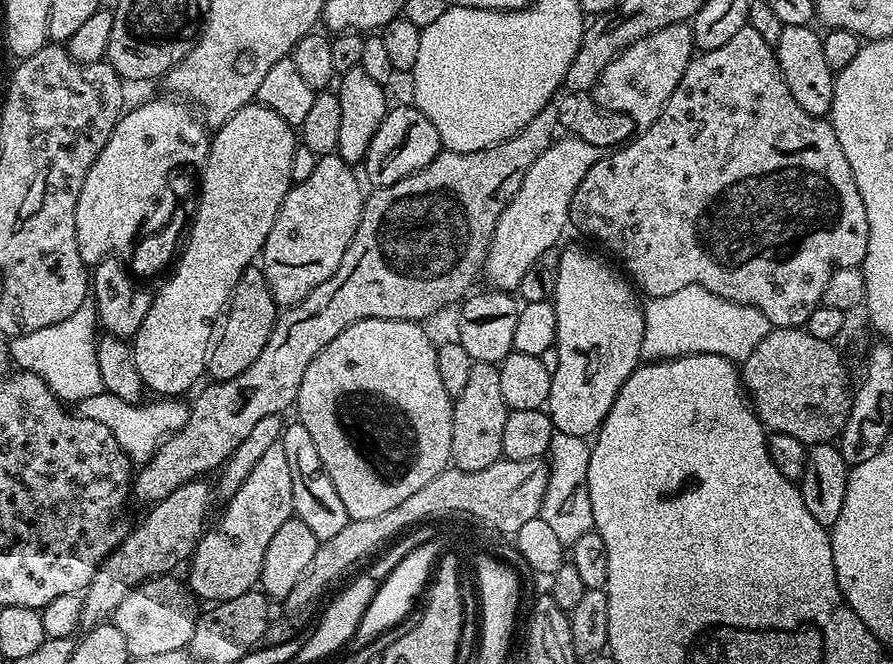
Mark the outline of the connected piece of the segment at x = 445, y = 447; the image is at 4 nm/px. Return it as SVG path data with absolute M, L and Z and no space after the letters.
M370 318L354 322L349 328L344 328L330 346L326 346L306 366L306 374L302 374L302 382L298 390L298 398L294 405L297 412L298 423L306 426L314 437L314 446L318 450L318 458L322 458L322 466L326 474L330 474L330 482L334 482L334 490L338 490L338 498L342 498L342 506L346 506L349 520L373 520L390 510L394 510L410 494L415 494L426 486L439 472L449 467L452 459L452 406L453 397L446 394L442 387L442 377L438 375L438 358L436 357L436 344L434 340L424 333L425 325L414 320L383 320Z

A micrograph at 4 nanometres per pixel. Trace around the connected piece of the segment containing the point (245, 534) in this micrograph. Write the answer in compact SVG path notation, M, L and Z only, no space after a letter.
M280 443L270 446L270 450L258 458L238 494L227 499L225 504L228 505L220 521L216 525L213 523L196 544L186 575L193 596L201 601L219 602L246 594L259 585L266 546L270 546L278 526L293 519L293 494L294 482L290 482L290 461L286 459L286 450L282 450Z

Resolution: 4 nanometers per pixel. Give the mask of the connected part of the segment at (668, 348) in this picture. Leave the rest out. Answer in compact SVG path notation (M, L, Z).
M697 284L682 286L682 290L674 290L674 294L653 296L643 305L643 309L644 333L642 334L640 355L648 362L671 360L690 354L718 354L733 362L743 362L754 350L754 346L758 346L758 342L762 342L762 338L766 338L766 334L770 330L766 314L762 314L762 310L749 304L730 302Z

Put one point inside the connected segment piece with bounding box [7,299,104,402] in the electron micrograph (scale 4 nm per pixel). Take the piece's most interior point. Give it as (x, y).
(64, 355)

